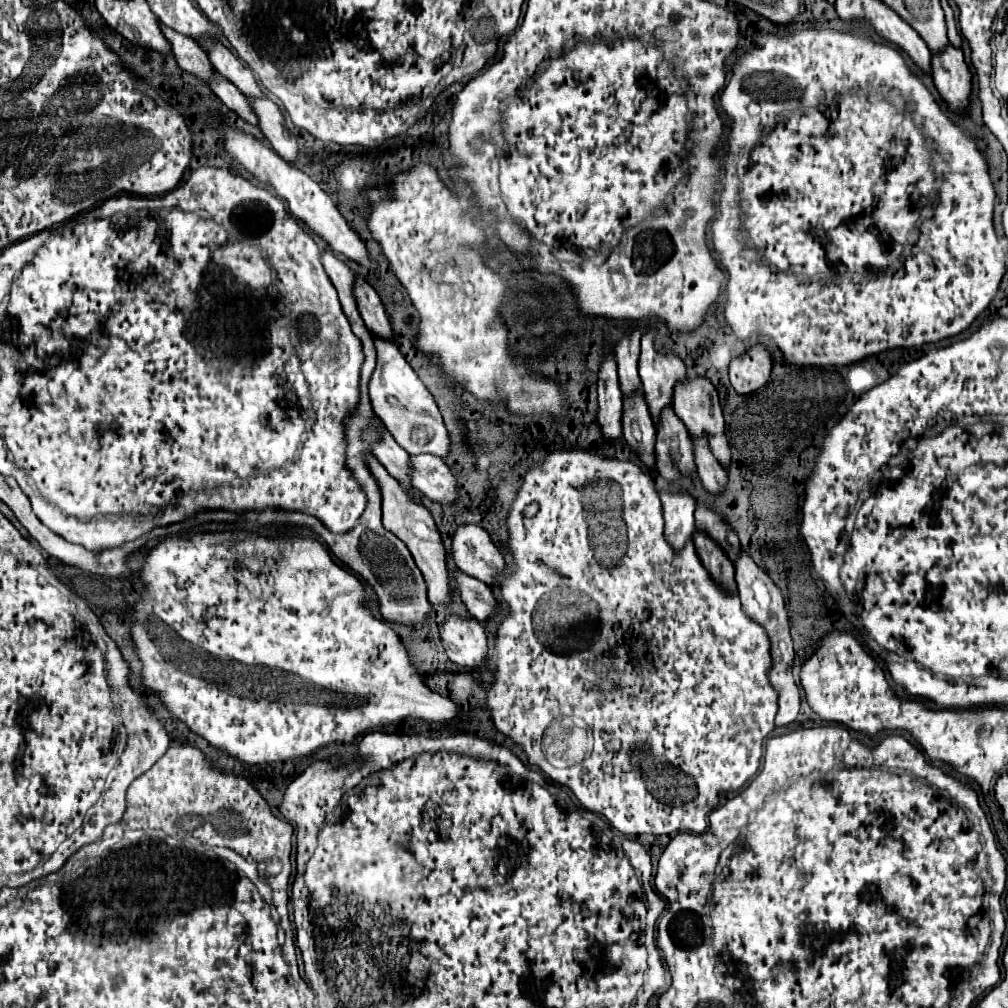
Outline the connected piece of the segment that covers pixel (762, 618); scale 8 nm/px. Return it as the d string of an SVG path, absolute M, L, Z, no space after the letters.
M740 548L740 554L734 562L736 568L736 584L738 584L738 592L740 592L740 600L744 606L744 612L756 620L758 624L762 624L772 640L772 660L774 666L770 670L770 682L776 684L780 698L778 698L778 716L776 716L776 726L786 726L792 724L800 712L800 686L796 684L794 676L792 676L792 664L794 664L794 646L792 646L792 636L790 636L790 624L788 624L788 610L786 610L786 602L784 596L780 592L780 588L774 584L774 580L768 576L768 572L764 572L754 560L752 556Z

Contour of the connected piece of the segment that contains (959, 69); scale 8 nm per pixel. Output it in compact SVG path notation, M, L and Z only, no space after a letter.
M948 44L932 52L932 78L952 110L964 110L970 98L970 72L964 62L962 50Z

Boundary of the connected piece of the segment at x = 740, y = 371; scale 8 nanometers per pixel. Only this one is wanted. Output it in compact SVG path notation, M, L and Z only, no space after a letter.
M758 344L730 362L730 384L738 394L750 394L768 382L770 372L770 352Z

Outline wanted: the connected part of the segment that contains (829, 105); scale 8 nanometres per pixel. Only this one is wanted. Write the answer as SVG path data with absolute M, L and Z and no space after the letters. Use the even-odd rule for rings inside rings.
M794 28L794 30L788 30L784 36L780 36L780 34L754 34L754 44L752 44L752 48L748 50L748 52L744 52L736 62L734 62L734 66L732 66L732 72L730 72L730 80L726 82L726 86L724 86L724 90L720 92L720 104L722 104L722 110L724 110L724 114L728 116L728 140L725 145L725 156L723 160L723 170L721 172L720 177L720 200L717 206L717 214L713 221L711 221L712 228L712 244L713 249L716 254L716 257L720 258L719 263L724 270L724 274L728 276L728 280L726 280L726 304L724 304L724 318L726 318L726 324L728 324L728 328L732 330L732 334L738 338L738 340L756 340L756 338L762 338L762 336L766 336L770 342L772 342L772 346L776 346L778 350L780 350L780 354L782 354L782 362L784 364L794 364L794 366L850 366L850 364L856 364L856 362L860 362L860 360L864 360L864 358L868 358L868 356L874 356L874 354L880 354L880 352L886 352L886 350L892 350L892 348L914 348L914 346L922 346L922 344L932 344L932 342L940 342L940 340L944 340L944 338L950 338L950 336L956 336L956 334L960 334L960 332L964 332L970 324L972 324L972 320L992 302L992 298L996 296L996 292L998 292L998 286L1000 286L1000 280L1002 280L1002 276L1004 276L1004 272L1006 272L1006 264L1004 264L1004 252L1002 252L1002 248L1000 248L1000 244L998 244L998 238L996 238L996 232L994 232L994 226L992 226L992 212L994 212L994 202L996 202L996 190L994 190L994 182L992 182L992 178L990 178L990 174L988 174L988 164L986 164L986 158L984 158L984 154L976 148L976 140L968 134L968 132L964 132L960 126L956 126L950 118L948 118L948 114L946 112L942 112L942 108L936 104L936 100L928 90L926 86L924 86L923 82L919 77L912 73L912 70L908 68L908 64L906 64L906 60L902 58L902 54L900 54L900 50L898 48L890 48L888 44L882 44L882 42L874 42L870 36L854 36L852 32L844 32L844 30L836 30L836 28ZM752 102L756 102L756 104L760 104L762 106L762 110L758 112L758 114L752 114L752 112L748 112L748 104L752 104ZM774 104L784 104L784 108L772 108ZM928 202L932 202L932 218L928 218L928 220L924 220L924 222L918 222L918 218L920 218L920 214L922 214L922 210L924 208L930 208L928 206ZM878 270L886 270L888 272L888 278L882 282L882 284L860 284L858 280L862 278L862 280L868 280L868 278L874 278L876 276L876 272Z

